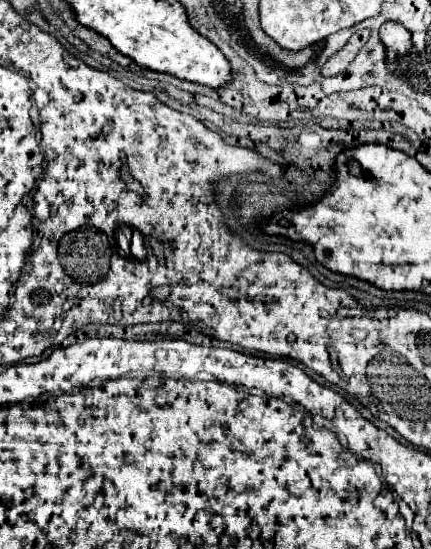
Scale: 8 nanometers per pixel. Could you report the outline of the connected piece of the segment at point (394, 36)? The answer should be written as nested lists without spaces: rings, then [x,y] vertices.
[[[387,21],[381,25],[381,41],[385,47],[391,47],[395,53],[407,53],[413,43],[411,43],[411,33],[397,21]]]

